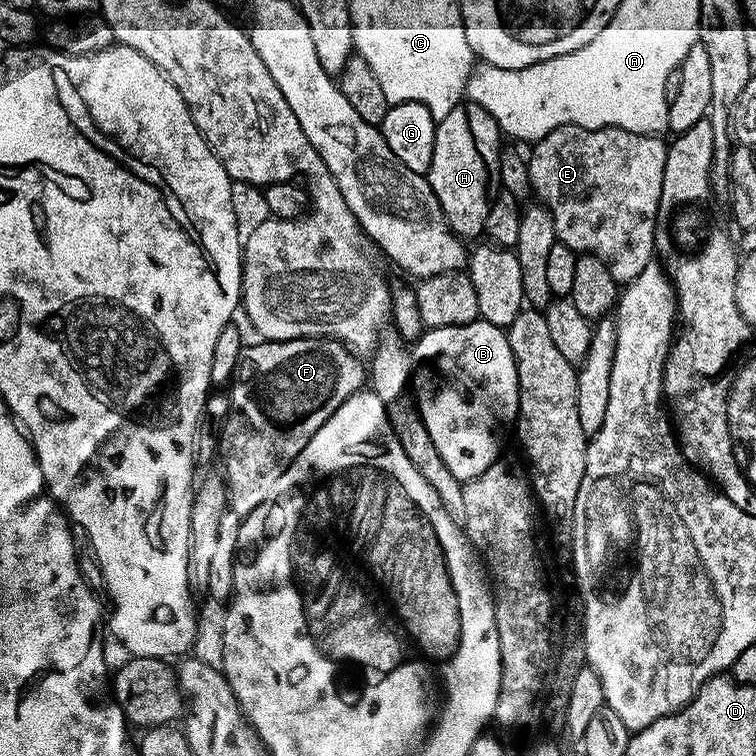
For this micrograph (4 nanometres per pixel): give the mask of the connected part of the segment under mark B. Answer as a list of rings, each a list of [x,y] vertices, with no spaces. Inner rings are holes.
[[[478,319],[462,326],[446,326],[445,328],[429,328],[420,335],[420,339],[411,345],[411,356],[414,361],[414,371],[412,373],[411,387],[414,389],[416,405],[420,410],[421,420],[425,423],[427,433],[434,442],[435,449],[442,456],[446,464],[446,469],[450,470],[454,478],[461,482],[467,482],[478,478],[485,470],[496,461],[501,455],[500,435],[504,432],[504,427],[511,425],[515,421],[520,410],[520,395],[518,394],[518,370],[514,362],[514,354],[510,350],[508,333],[503,328],[494,326],[490,322]]]

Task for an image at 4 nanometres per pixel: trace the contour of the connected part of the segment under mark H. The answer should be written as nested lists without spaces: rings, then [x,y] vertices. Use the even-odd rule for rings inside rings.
[[[462,102],[436,125],[434,158],[428,171],[428,181],[444,211],[453,232],[461,238],[484,232],[487,214],[494,199],[492,187],[497,187],[502,133],[491,114],[480,105]]]

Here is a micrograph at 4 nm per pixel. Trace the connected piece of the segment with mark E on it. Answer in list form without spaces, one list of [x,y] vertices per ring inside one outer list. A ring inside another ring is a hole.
[[[567,124],[558,130],[550,130],[541,140],[531,145],[531,154],[527,157],[529,178],[532,183],[532,192],[540,195],[539,203],[550,210],[554,218],[554,230],[557,241],[570,246],[578,254],[588,253],[596,255],[609,268],[610,274],[619,282],[631,282],[646,270],[648,264],[653,263],[656,250],[656,233],[658,231],[659,199],[662,196],[663,175],[665,173],[666,158],[669,145],[662,142],[660,136],[647,136],[646,134],[634,134],[630,130],[621,128],[583,128]]]

